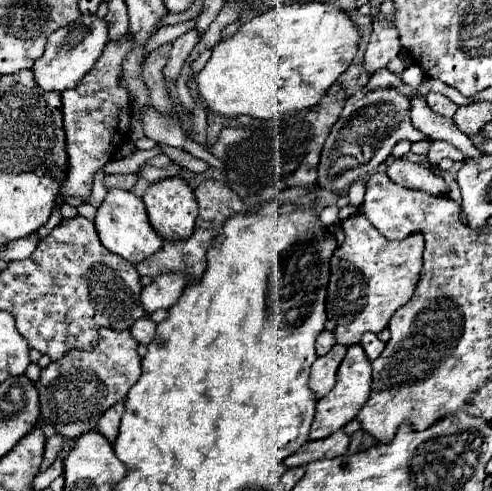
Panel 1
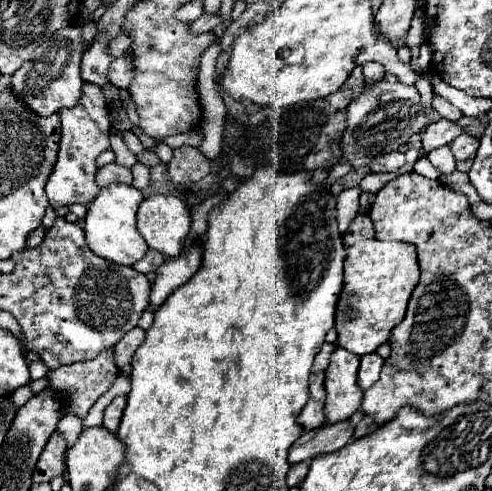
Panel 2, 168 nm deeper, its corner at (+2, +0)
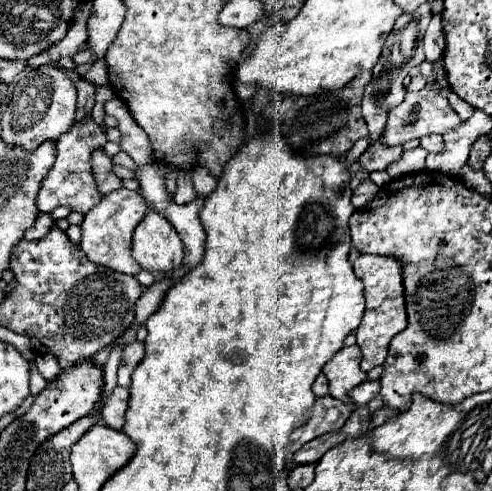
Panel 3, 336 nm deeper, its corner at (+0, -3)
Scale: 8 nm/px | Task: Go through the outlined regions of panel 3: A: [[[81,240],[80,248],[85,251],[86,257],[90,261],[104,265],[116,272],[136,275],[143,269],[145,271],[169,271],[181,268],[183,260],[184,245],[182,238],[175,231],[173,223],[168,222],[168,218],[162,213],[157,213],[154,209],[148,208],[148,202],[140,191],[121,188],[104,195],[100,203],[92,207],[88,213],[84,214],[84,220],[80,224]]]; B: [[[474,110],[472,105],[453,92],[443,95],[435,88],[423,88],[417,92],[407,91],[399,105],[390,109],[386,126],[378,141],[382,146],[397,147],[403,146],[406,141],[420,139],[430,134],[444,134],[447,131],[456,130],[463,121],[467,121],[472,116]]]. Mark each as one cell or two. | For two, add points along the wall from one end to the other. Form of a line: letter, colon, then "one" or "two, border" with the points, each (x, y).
A: two, border (148, 208), (137, 223), (131, 240), (131, 255), (142, 269)
B: two, border (446, 95), (449, 106), (463, 120)

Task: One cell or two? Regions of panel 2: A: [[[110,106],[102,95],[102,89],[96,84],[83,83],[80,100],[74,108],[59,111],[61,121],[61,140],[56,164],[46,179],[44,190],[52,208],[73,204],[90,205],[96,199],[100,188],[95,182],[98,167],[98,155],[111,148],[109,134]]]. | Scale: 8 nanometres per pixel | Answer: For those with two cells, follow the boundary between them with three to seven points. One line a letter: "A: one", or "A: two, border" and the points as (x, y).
A: one

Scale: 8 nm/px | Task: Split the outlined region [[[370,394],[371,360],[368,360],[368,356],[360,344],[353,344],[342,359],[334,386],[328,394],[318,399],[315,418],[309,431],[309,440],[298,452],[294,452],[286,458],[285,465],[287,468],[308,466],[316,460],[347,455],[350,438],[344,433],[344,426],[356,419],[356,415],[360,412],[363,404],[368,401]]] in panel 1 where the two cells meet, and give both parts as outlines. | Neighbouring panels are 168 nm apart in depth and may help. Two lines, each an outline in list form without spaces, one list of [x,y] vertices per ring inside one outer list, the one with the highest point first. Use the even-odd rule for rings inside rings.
[[[353,344],[348,348],[342,363],[338,368],[334,386],[328,394],[318,399],[316,405],[316,414],[312,421],[309,439],[320,440],[328,438],[351,420],[356,419],[356,415],[360,412],[363,404],[368,401],[371,394],[371,360],[368,360],[364,348],[360,344]]]
[[[343,429],[334,432],[328,438],[320,440],[307,440],[306,444],[288,456],[285,460],[287,468],[308,466],[311,462],[320,459],[336,458],[340,455],[347,455],[350,438]]]

